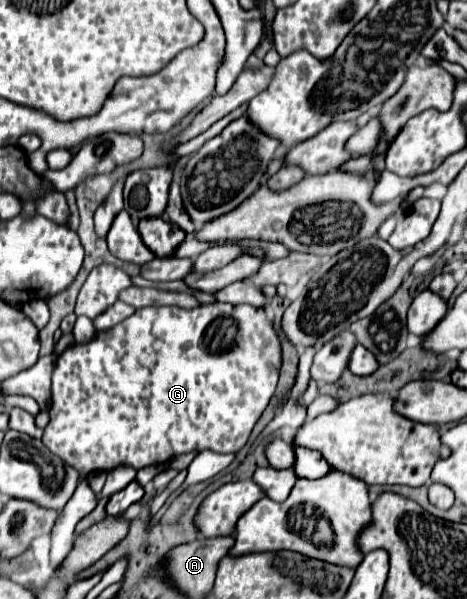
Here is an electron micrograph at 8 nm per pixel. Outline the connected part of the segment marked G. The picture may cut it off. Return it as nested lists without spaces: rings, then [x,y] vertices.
[[[213,302],[213,304],[199,304],[197,308],[179,308],[179,306],[147,306],[135,310],[133,316],[111,328],[109,332],[99,332],[91,342],[87,344],[73,344],[69,346],[55,362],[53,370],[53,384],[51,384],[51,422],[47,424],[43,432],[43,444],[59,456],[65,464],[75,468],[81,476],[87,476],[95,470],[99,472],[109,472],[117,466],[133,466],[135,470],[153,466],[153,464],[163,464],[169,462],[171,458],[185,454],[185,452],[237,452],[241,450],[249,434],[267,408],[271,396],[277,390],[279,382],[279,370],[281,370],[281,336],[275,330],[273,322],[269,322],[267,314],[263,308],[251,306],[251,304],[223,304],[223,302]]]

